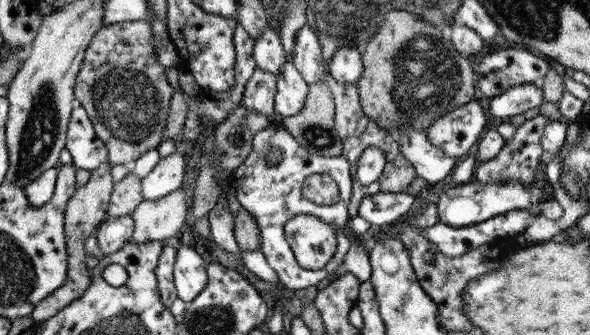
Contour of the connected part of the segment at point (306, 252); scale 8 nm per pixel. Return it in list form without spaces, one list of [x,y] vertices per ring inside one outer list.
[[[297,214],[284,224],[284,235],[298,265],[319,271],[333,257],[337,248],[335,230],[350,230],[349,225],[335,228],[313,214]]]

